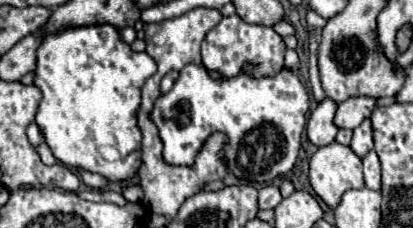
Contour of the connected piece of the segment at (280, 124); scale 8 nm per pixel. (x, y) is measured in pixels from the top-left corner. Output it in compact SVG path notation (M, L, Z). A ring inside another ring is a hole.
M185 65L185 67L183 67L183 71L181 71L181 73L179 73L179 79L177 79L177 83L175 83L175 87L173 87L173 89L171 89L171 91L169 91L169 93L167 93L167 95L161 95L161 97L159 97L159 99L157 99L157 103L155 103L155 109L153 109L153 113L151 113L151 119L153 119L153 121L155 121L155 125L157 125L157 127L159 127L159 135L161 135L161 139L163 139L163 145L165 145L165 147L163 147L163 157L165 157L165 161L167 161L167 163L171 163L171 165L193 165L193 159L195 159L195 153L199 153L199 149L201 149L201 145L203 145L203 141L205 141L205 139L207 139L207 137L209 137L209 135L211 135L211 133L215 133L215 131L221 131L221 133L227 133L227 137L229 137L229 141L227 141L227 145L225 145L225 153L227 153L227 161L229 161L229 171L231 171L231 173L233 173L233 175L235 175L235 177L239 177L239 179L243 179L243 181L245 181L245 179L247 179L247 183L271 183L271 181L275 181L275 177L279 177L279 175L285 175L285 173L287 173L287 171L291 171L291 169L293 169L293 165L295 165L295 161L297 161L297 153L299 153L299 149L301 149L301 133L303 133L303 129L305 129L305 123L307 123L307 113L309 113L309 93L307 93L307 89L305 89L305 87L303 87L303 83L301 83L301 79L299 79L299 73L297 73L297 71L289 71L289 69L283 69L283 71L281 71L281 73L277 73L277 75L275 75L275 77L263 77L263 79L253 79L253 77L251 77L251 73L249 73L249 67L245 67L245 71L243 71L243 73L241 73L241 75L239 75L239 77L233 77L233 79L223 79L223 81L215 81L215 79L211 79L211 77L209 77L209 75L207 75L207 69L203 69L203 67L199 67L199 65ZM181 99L185 99L185 101L189 101L189 103L191 103L191 123L189 123L189 125L185 125L185 127L179 127L179 125L177 125L177 123L175 123L175 115L177 115L177 111L179 111L179 105L177 105L177 103L179 103L179 101L181 101ZM249 139L251 139L251 141L253 141L253 139L255 139L255 141L257 141L257 155L255 155L255 161L253 161L253 159L249 159L249 161L243 161L243 159L241 159L241 161L239 161L239 153L241 153L241 147L245 147L245 145L249 145Z

